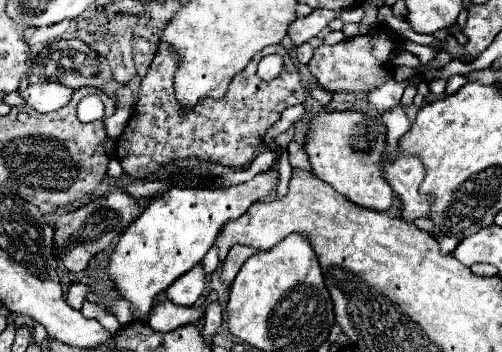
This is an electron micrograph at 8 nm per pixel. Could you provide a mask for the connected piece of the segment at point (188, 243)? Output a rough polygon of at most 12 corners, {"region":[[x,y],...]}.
{"region":[[275,164],[227,188],[149,200],[107,266],[147,320],[153,298],[203,260],[223,224],[279,182]]}

